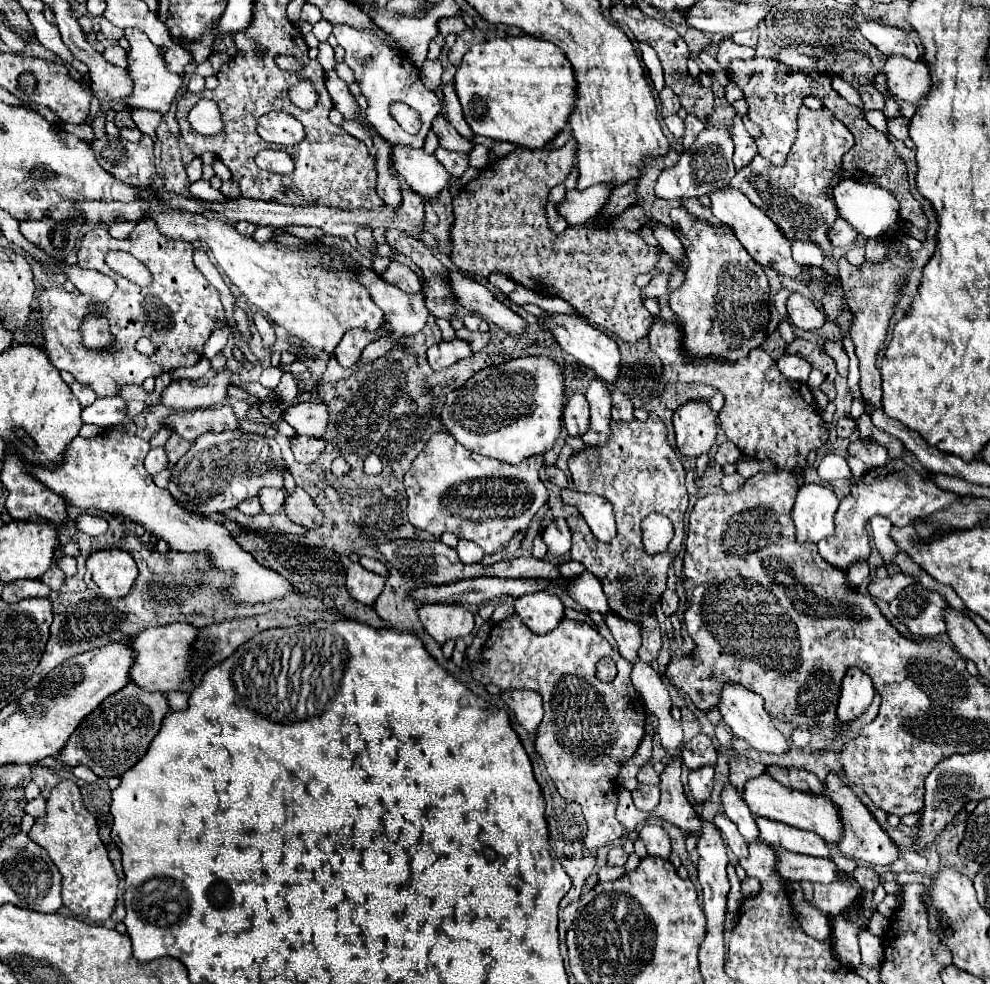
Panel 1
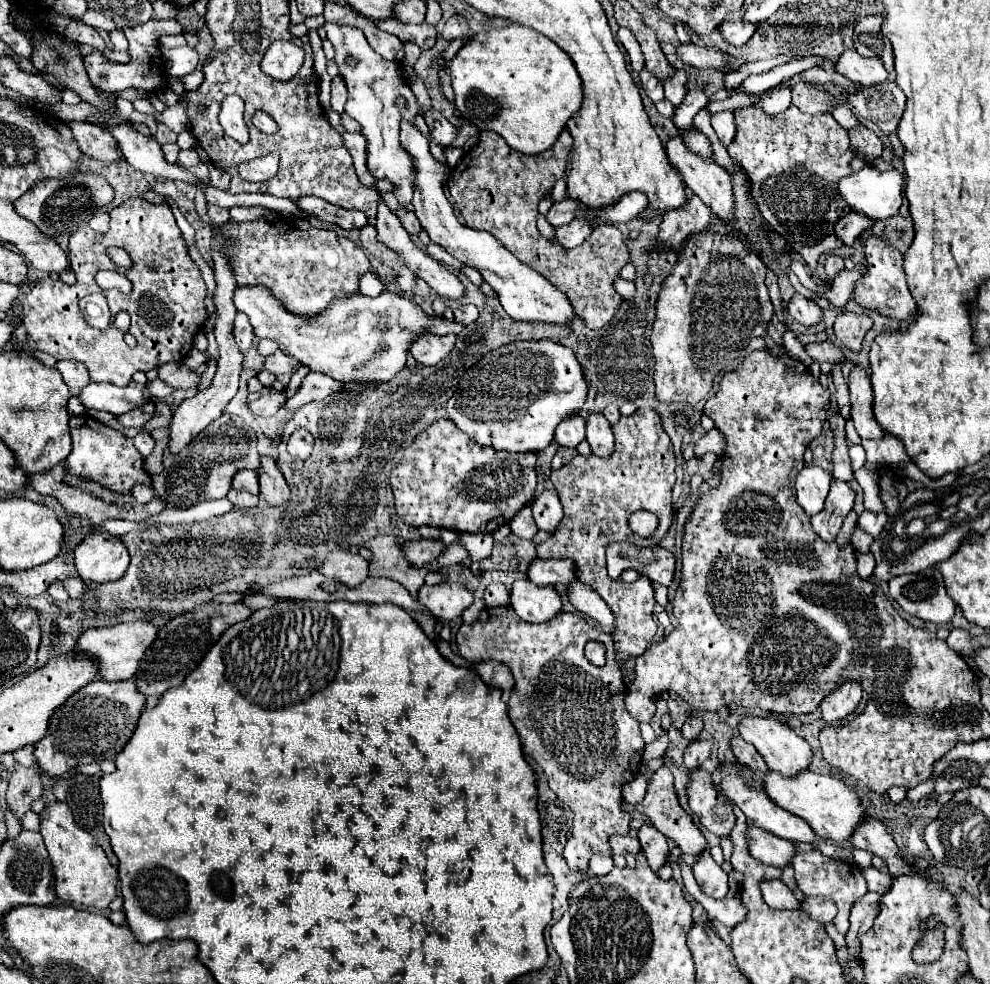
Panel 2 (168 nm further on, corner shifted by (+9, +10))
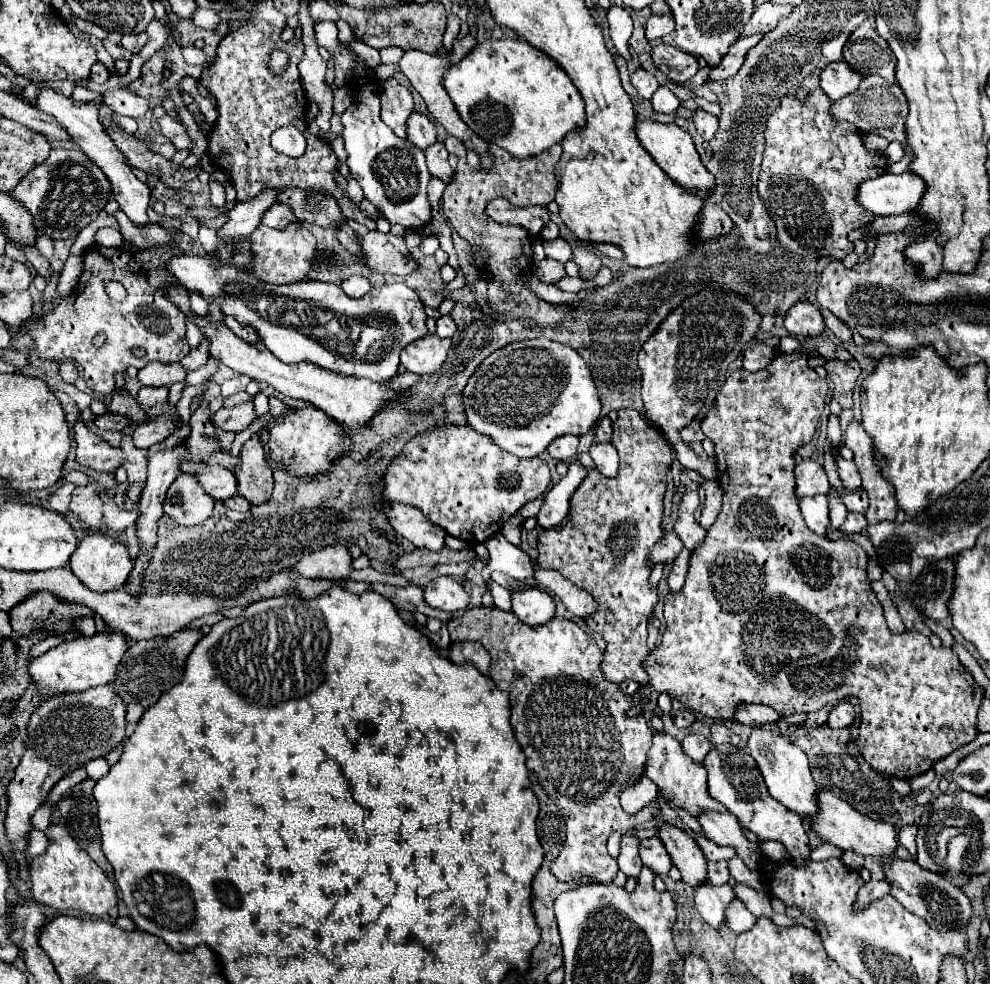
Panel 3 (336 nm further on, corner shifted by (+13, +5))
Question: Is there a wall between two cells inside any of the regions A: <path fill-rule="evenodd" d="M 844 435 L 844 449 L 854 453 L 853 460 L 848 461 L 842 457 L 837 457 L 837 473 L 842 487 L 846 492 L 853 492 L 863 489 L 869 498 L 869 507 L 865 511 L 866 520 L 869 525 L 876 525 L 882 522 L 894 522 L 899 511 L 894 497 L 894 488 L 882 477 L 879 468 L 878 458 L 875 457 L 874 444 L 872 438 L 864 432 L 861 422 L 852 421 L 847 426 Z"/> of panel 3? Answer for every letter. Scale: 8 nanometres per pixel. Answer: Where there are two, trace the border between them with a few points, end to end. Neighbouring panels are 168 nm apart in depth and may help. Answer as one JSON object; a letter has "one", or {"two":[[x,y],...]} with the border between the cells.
{"A":{"two":[[853,460],[852,462],[860,478],[861,487]]}}

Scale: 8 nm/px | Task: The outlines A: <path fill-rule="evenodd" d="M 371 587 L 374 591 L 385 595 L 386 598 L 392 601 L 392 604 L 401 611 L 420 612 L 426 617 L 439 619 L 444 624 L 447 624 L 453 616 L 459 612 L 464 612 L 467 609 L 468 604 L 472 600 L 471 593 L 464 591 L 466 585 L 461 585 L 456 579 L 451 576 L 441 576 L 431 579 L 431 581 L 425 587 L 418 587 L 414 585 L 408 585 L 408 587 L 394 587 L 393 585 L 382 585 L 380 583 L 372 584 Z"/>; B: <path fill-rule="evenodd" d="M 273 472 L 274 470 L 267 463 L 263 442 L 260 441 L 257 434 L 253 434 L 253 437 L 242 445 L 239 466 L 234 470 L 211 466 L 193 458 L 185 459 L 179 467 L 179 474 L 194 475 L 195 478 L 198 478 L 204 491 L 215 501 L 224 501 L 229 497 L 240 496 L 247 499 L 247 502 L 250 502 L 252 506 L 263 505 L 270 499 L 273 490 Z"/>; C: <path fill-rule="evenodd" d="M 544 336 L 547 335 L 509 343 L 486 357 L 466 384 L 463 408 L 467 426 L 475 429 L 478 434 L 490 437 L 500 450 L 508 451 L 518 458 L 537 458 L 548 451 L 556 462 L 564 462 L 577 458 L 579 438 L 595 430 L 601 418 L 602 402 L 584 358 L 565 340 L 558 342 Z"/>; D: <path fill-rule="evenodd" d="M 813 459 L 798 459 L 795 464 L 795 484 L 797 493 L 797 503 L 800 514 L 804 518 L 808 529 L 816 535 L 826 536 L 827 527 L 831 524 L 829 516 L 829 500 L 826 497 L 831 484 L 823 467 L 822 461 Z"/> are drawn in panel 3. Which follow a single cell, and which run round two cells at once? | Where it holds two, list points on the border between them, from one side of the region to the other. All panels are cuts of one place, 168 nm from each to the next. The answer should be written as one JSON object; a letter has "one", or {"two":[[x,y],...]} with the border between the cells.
{"A":{"two":[[423,588],[423,599],[430,606],[449,611],[453,615]]},"B":{"two":[[233,470],[232,474],[236,479],[237,495]]},"C":{"two":[[578,438],[573,434],[563,434],[557,437],[546,448],[547,450]]},"D":{"two":[[825,494],[820,493],[799,496],[797,498]]}}

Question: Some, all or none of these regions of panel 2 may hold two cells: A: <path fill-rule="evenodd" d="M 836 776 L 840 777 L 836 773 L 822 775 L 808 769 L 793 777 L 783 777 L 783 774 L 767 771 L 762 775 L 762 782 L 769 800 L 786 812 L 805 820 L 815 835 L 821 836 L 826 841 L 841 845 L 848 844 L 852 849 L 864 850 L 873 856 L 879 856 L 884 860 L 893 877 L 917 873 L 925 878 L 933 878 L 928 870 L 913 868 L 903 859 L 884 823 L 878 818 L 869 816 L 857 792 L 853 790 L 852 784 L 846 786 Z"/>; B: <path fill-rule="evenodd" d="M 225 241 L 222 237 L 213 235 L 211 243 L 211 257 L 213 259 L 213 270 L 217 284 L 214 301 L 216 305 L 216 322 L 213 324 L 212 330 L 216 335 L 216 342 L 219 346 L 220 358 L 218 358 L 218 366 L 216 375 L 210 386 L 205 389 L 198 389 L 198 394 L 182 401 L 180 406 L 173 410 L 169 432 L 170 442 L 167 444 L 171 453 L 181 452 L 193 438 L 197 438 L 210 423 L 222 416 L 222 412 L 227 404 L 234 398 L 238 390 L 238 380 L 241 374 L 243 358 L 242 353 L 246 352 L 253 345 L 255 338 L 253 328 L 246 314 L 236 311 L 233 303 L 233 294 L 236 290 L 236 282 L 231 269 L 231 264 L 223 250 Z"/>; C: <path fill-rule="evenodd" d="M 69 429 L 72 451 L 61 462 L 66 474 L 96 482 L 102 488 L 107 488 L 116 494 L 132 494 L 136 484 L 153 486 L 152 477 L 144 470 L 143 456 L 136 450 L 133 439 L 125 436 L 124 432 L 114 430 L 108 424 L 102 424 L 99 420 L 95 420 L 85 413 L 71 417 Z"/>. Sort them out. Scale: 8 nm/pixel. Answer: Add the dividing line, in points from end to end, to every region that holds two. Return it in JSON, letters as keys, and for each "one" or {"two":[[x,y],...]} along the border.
{"A":{"two":[[867,813],[846,840],[847,843]]},"B":{"two":[[237,311],[232,324],[232,336],[241,353]]},"C":"one"}

